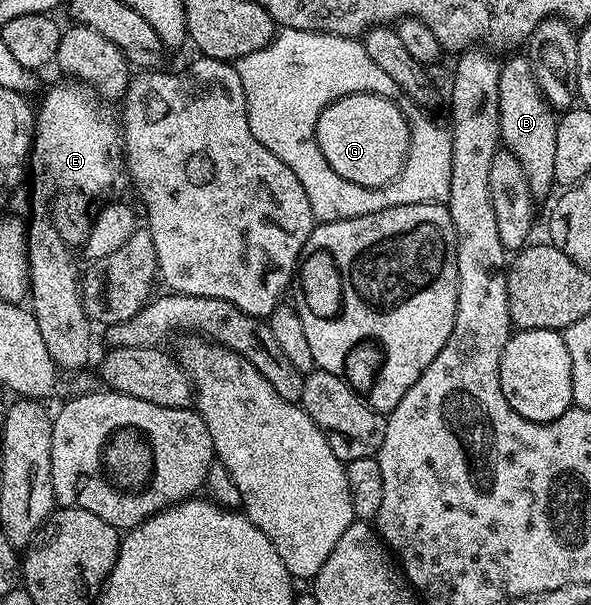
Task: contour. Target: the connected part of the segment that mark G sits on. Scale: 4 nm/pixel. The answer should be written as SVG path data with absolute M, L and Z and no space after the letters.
M348 94L345 98L331 102L318 116L316 143L322 156L326 156L326 164L330 164L330 168L338 172L342 180L350 180L350 184L373 190L390 184L404 171L408 150L412 147L412 130L408 127L408 119L404 117L403 109L396 105L393 99L377 94Z

